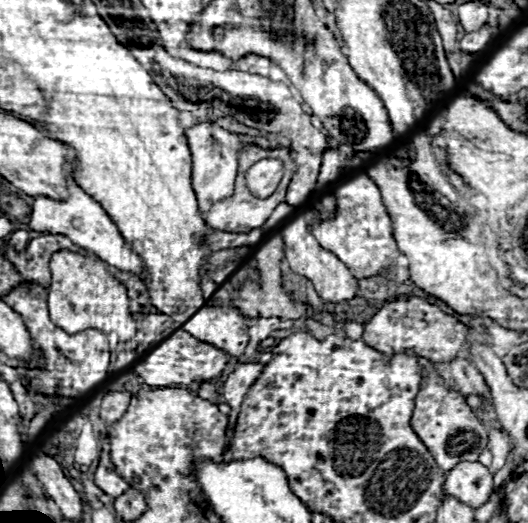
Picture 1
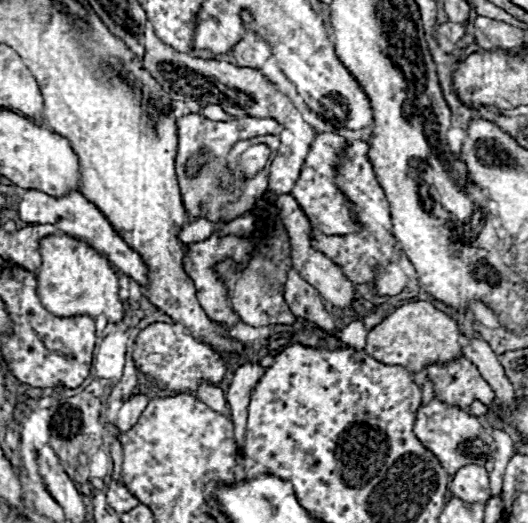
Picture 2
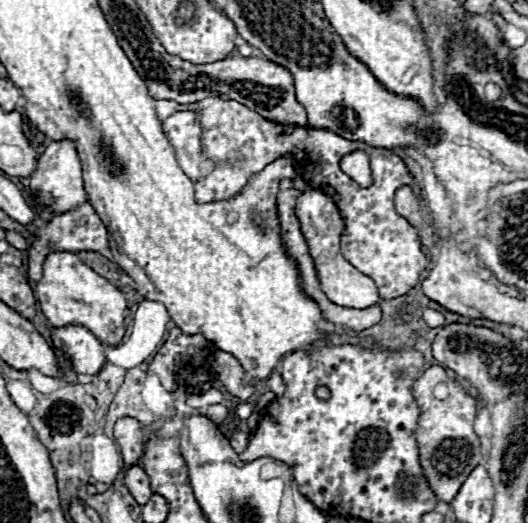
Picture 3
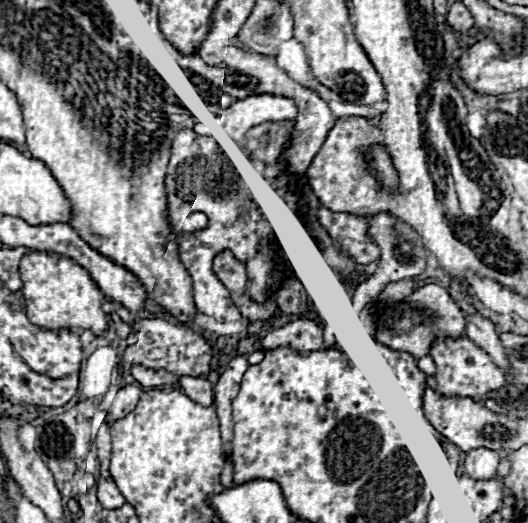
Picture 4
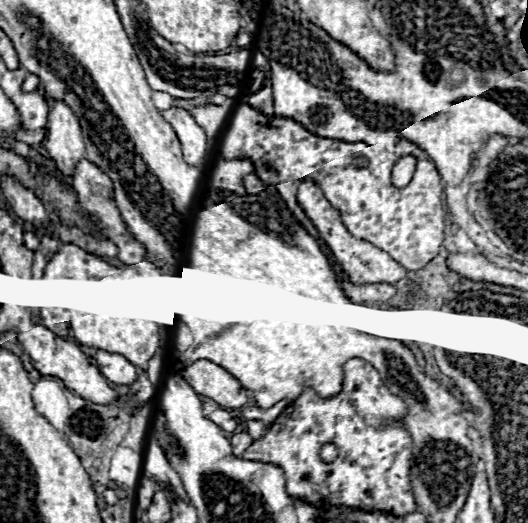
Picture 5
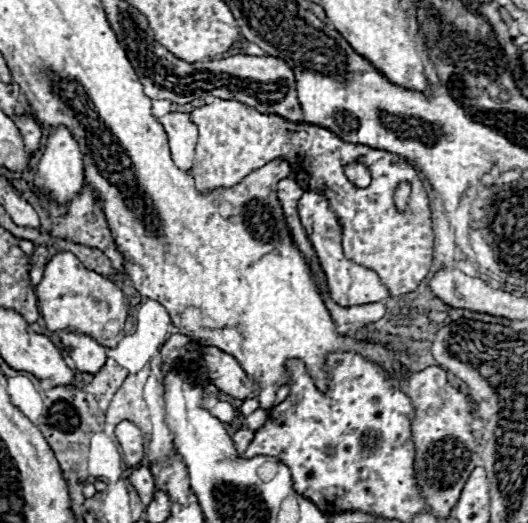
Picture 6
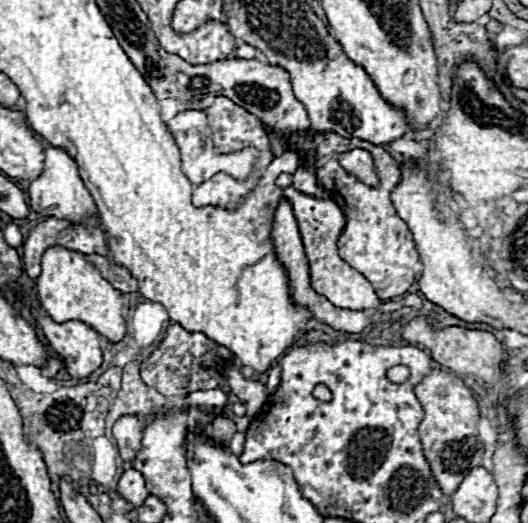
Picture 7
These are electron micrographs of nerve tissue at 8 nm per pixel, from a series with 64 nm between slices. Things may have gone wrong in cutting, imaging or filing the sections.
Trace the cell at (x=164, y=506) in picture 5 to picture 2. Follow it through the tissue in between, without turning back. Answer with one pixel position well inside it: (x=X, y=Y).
(x=139, y=522)

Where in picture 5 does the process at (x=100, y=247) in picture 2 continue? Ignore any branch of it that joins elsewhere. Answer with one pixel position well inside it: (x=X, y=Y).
(x=65, y=146)

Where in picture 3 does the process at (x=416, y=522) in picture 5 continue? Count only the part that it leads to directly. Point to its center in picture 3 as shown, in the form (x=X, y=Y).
(x=431, y=522)

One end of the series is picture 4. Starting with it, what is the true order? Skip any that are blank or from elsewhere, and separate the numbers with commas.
4, 2, 1, 7, 3, 6, 5

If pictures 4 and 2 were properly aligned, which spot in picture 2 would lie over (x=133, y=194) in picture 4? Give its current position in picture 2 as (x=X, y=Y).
(x=144, y=178)

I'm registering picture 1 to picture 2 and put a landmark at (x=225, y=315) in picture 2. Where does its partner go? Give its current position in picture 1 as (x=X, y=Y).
(x=220, y=310)

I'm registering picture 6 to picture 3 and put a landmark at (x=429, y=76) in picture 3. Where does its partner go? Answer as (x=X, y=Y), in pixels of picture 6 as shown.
(x=429, y=76)

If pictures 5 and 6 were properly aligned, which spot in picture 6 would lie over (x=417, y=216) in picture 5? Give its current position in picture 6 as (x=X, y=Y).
(x=411, y=236)

